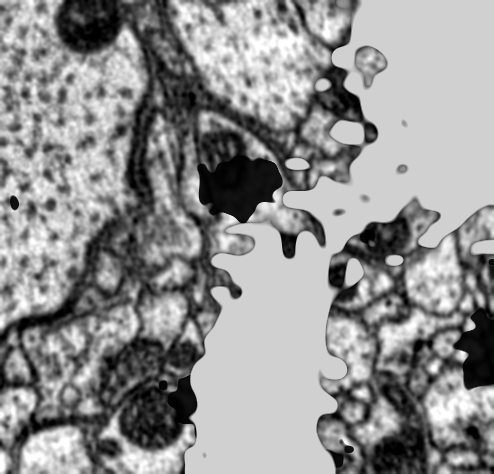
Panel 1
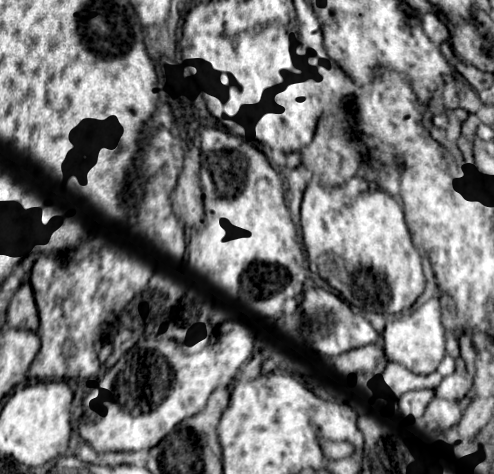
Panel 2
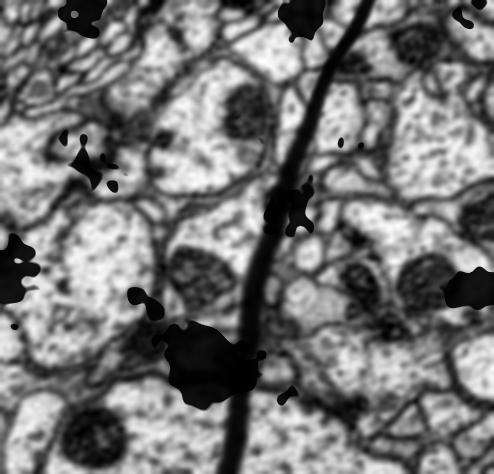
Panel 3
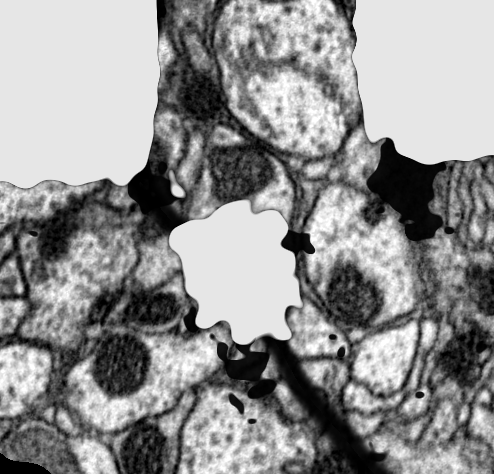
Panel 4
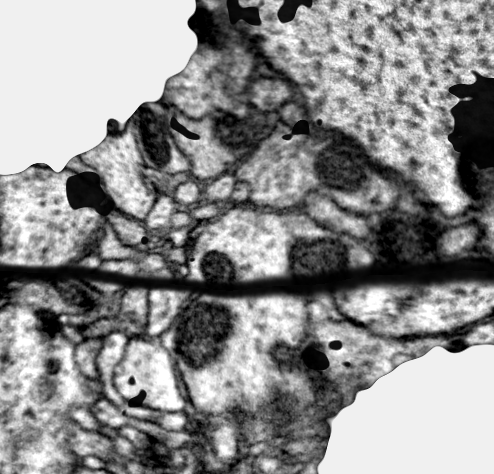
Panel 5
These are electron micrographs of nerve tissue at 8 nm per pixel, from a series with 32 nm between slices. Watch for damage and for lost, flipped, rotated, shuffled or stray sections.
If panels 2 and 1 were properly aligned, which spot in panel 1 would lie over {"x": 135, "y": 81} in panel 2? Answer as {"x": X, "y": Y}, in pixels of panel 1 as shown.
{"x": 123, "y": 62}

